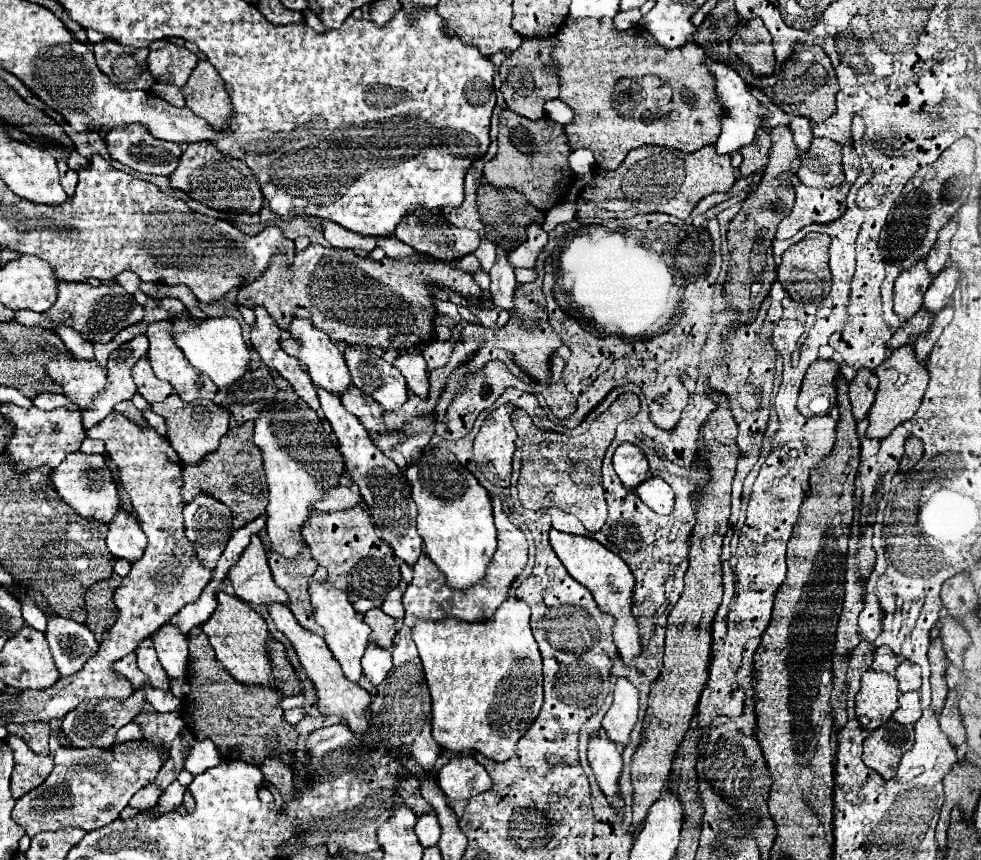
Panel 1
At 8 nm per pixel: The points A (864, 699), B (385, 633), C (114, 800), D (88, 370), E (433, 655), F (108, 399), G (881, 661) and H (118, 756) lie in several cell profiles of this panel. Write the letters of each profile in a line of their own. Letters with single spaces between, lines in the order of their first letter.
A
B
C H
D
E
F
G

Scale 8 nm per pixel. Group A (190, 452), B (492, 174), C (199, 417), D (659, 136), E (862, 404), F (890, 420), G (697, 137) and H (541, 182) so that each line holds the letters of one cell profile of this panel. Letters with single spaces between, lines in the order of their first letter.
A C
B H
D G
E
F

